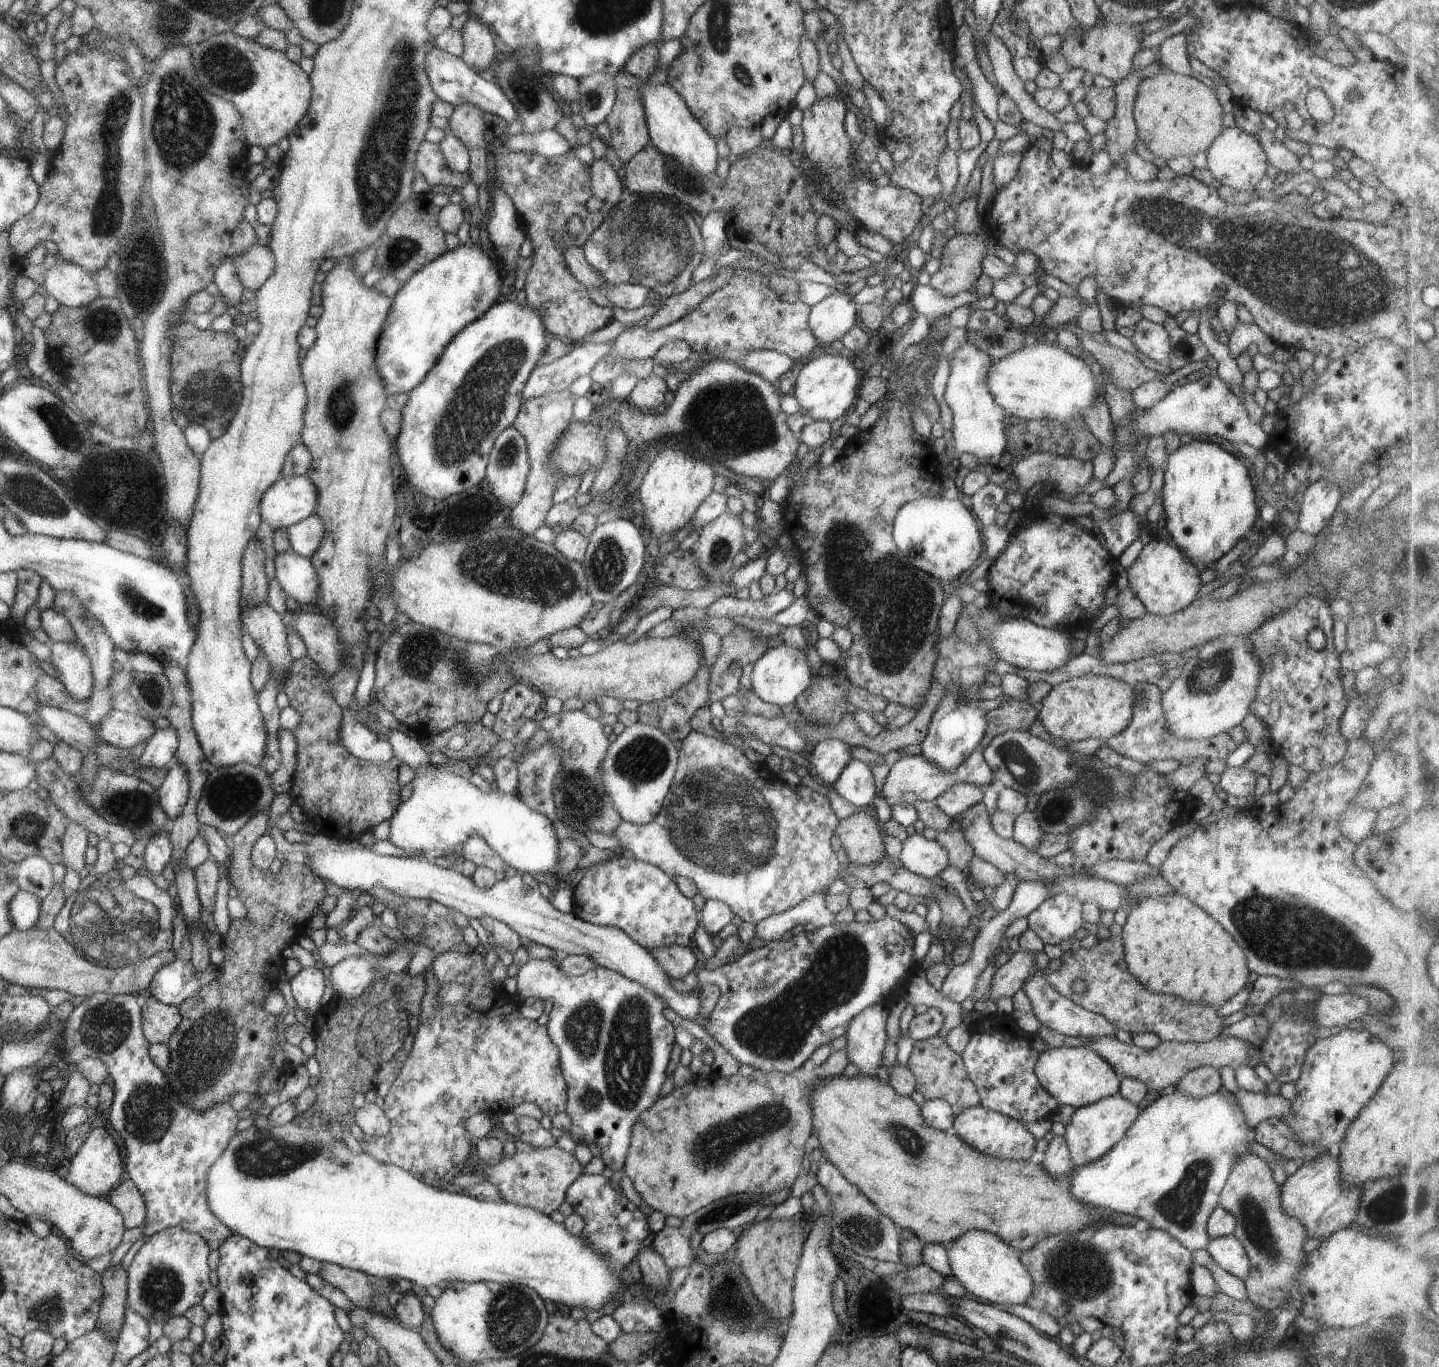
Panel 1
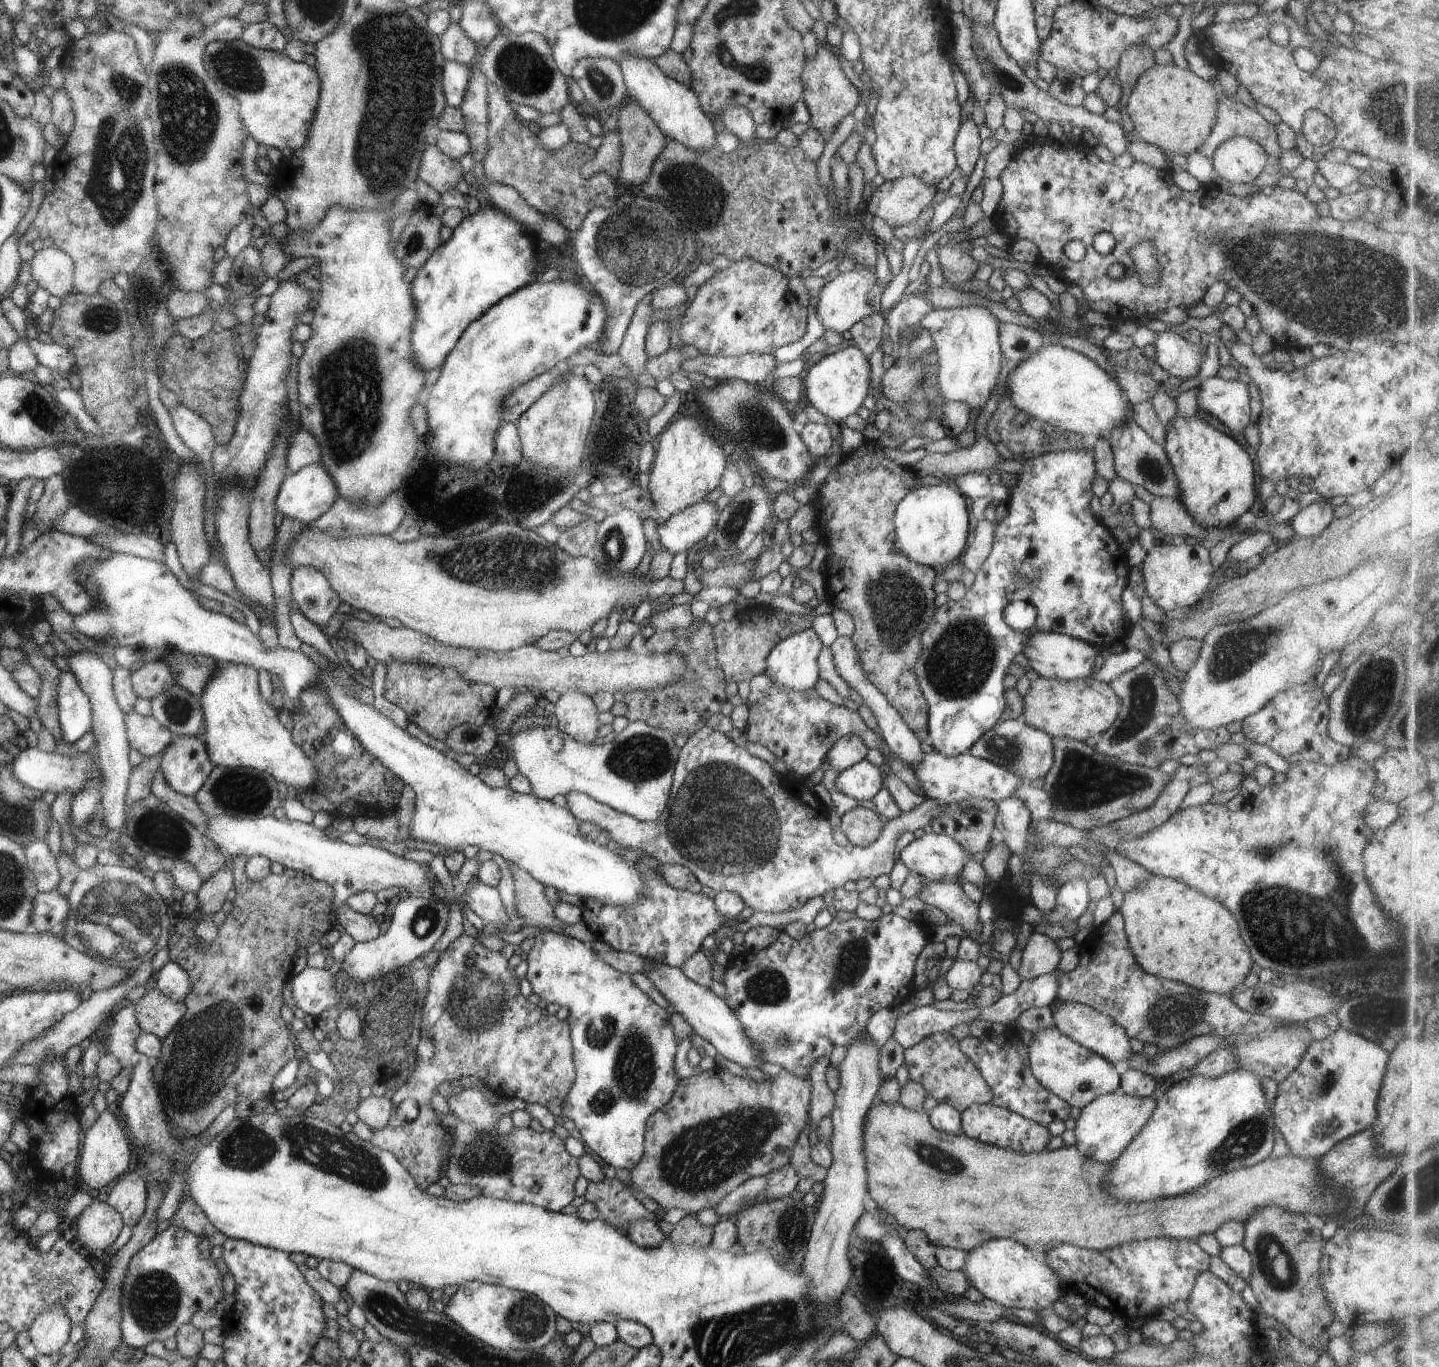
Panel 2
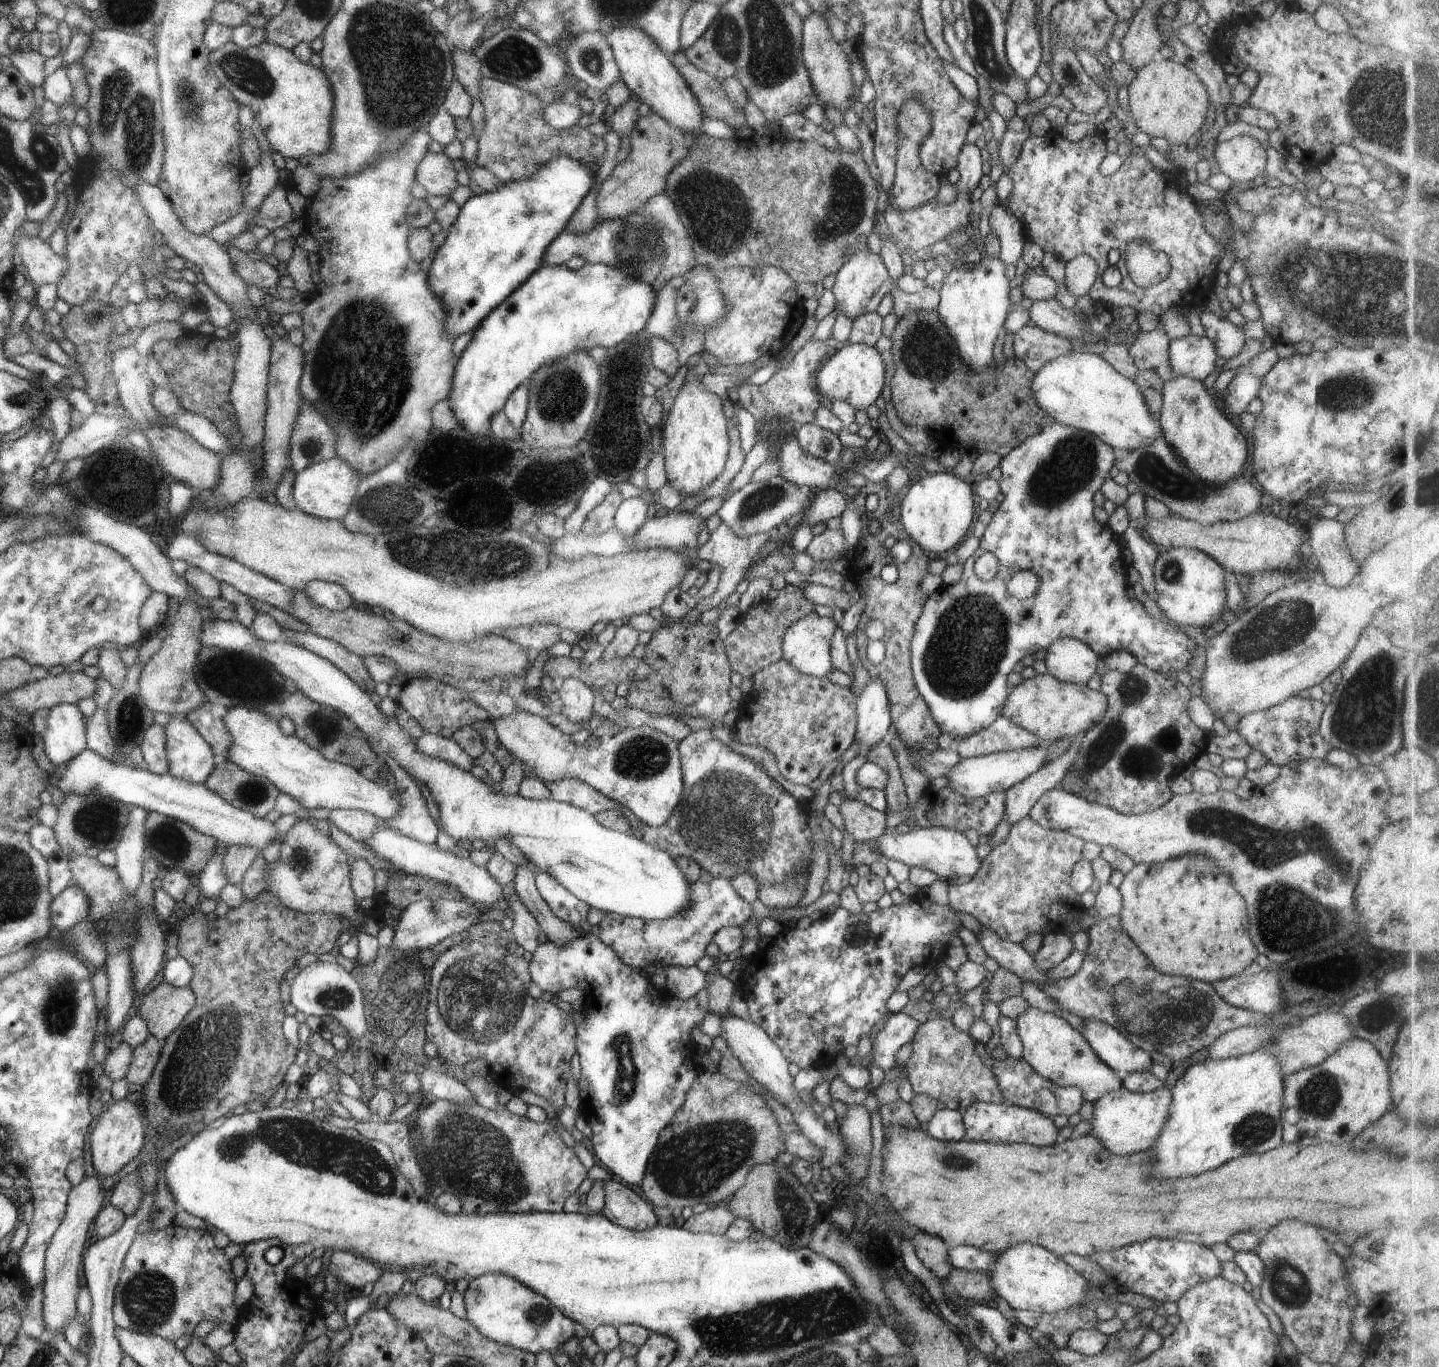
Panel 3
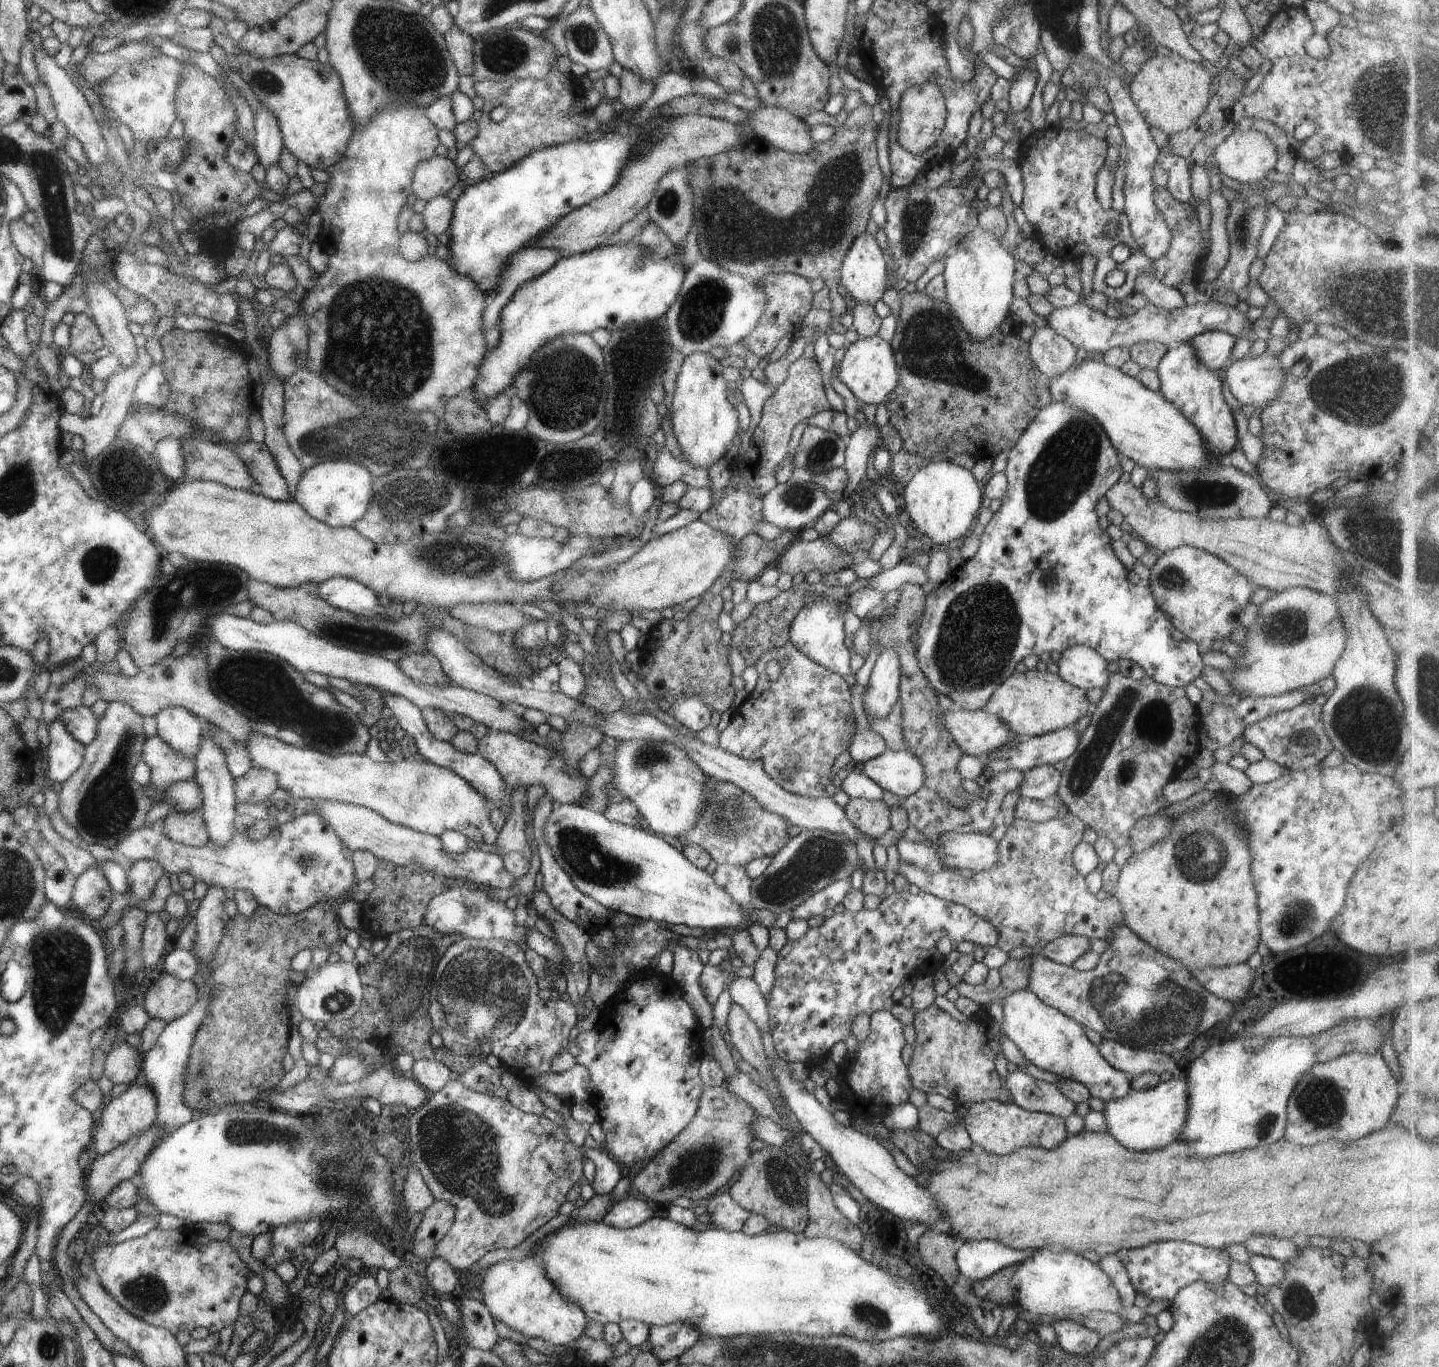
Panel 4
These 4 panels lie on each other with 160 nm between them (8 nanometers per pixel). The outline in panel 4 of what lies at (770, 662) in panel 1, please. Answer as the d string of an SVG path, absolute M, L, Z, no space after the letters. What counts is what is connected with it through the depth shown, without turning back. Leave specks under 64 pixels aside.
M831 596L812 600L804 605L792 620L789 630L789 641L816 664L838 673L843 677L854 674L851 667L851 649L845 645L844 612L840 611L832 601Z

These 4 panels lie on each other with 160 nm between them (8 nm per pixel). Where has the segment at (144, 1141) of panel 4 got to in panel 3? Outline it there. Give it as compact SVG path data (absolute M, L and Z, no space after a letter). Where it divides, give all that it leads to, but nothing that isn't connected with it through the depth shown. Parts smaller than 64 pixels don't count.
M92 1176L84 1179L80 1184L71 1188L67 1200L66 1218L64 1218L59 1230L55 1232L50 1246L46 1252L46 1280L42 1288L44 1299L42 1300L42 1316L46 1330L53 1336L54 1333L64 1332L65 1326L77 1312L77 1292L80 1280L80 1264L83 1264L85 1255L86 1236L92 1220L102 1210L104 1193L100 1185L101 1177Z

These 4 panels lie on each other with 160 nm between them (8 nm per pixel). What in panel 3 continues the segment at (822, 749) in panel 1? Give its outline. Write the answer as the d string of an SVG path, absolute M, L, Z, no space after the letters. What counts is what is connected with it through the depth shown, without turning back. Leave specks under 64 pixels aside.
M872 679L857 697L857 725L853 742L858 744L860 754L866 755L882 739L888 739L891 724L890 703L885 684Z

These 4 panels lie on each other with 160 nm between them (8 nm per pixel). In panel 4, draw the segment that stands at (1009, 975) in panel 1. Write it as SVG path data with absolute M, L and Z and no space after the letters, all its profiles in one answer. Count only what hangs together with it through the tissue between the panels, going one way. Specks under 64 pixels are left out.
M1064 935L1047 942L1040 953L1051 961L1071 966L1090 947L1091 940L1078 935Z

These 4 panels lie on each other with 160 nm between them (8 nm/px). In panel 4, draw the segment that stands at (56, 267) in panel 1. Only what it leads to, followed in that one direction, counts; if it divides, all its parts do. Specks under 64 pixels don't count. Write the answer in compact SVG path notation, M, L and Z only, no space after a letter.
M23 218L12 222L11 232L14 237L16 248L24 258L32 260L34 271L43 263L45 242L41 234L36 234L32 225L24 222Z

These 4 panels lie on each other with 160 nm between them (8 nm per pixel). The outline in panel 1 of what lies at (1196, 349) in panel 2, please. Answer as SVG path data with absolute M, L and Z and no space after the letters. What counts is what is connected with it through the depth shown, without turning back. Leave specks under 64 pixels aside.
M1142 318L1133 329L1134 335L1131 337L1131 341L1137 348L1137 353L1140 352L1140 354L1164 364L1164 360L1171 351L1170 338L1164 327Z

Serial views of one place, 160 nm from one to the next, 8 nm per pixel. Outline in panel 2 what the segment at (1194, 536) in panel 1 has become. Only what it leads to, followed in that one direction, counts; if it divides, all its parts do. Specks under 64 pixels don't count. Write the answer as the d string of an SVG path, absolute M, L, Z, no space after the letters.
M1196 416L1190 420L1181 417L1173 419L1166 427L1163 448L1177 476L1178 501L1203 529L1224 529L1241 521L1254 504L1254 466L1240 443Z

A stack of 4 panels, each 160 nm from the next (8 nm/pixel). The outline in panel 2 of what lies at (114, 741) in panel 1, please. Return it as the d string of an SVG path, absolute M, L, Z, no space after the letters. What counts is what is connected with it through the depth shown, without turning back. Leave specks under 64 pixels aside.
M134 710L125 713L125 729L129 745L148 758L164 751L174 738L154 717L139 715Z

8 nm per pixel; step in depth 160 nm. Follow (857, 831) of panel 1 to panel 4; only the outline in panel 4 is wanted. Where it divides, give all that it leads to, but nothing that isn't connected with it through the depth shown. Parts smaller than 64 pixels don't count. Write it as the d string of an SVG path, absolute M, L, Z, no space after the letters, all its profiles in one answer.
M850 799L843 809L848 820L864 835L872 839L882 837L891 827L889 819L891 810L883 800Z

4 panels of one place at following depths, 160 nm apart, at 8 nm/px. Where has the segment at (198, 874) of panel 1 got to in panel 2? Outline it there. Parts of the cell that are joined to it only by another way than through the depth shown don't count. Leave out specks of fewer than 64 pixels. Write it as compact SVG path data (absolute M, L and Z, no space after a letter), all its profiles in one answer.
M150 793L137 801L126 801L127 834L136 842L143 854L155 854L159 857L185 858L189 860L198 871L202 882L207 881L217 870L228 862L215 844L194 825L181 819L168 808L155 794Z

